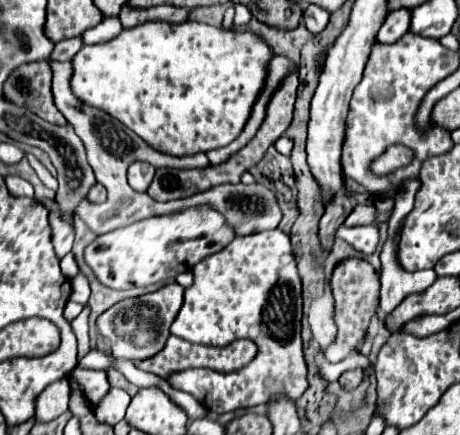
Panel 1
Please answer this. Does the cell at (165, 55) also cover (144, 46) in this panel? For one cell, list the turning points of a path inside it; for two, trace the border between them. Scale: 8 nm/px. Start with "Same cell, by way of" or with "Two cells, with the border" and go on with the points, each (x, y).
Same cell, by way of (155, 51)

